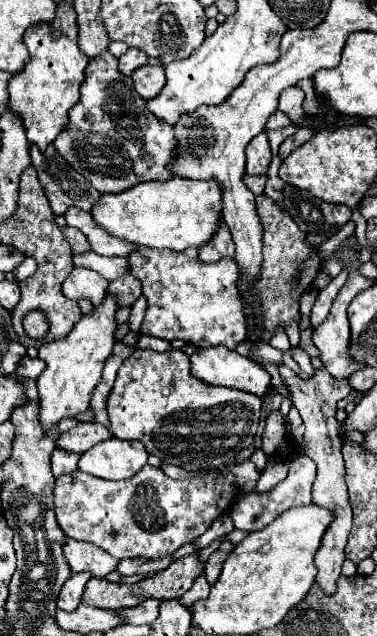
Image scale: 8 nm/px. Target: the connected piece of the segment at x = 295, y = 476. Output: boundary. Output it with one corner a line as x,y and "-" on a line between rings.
298,456
296,460
290,462
290,472
288,472
286,480
282,480
276,488
272,488
268,494
262,494
262,496
250,494
244,502
240,502
232,508
234,526
240,530
246,530
246,532
256,532
256,530
262,530
264,526
268,526
272,520
276,520
282,512
290,510
292,506
312,504
310,490
312,490
314,478
316,478
316,464
308,456

